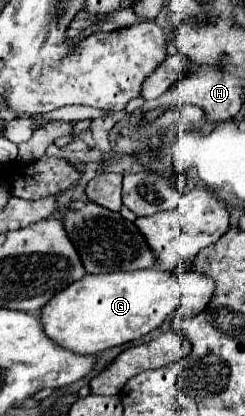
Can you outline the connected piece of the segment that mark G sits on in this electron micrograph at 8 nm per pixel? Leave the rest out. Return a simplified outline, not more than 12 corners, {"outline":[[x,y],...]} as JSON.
{"outline":[[198,271],[86,274],[42,307],[44,331],[100,353],[212,301]]}

